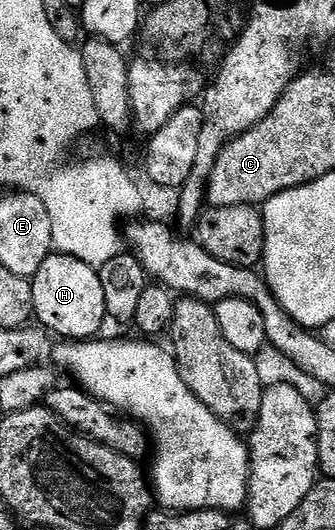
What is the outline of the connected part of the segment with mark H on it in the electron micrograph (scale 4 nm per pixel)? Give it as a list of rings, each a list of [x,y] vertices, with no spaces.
[[[52,254],[41,262],[37,274],[30,277],[30,281],[33,286],[34,319],[48,332],[71,342],[89,340],[102,333],[99,331],[108,314],[105,310],[105,290],[101,290],[101,278],[96,269],[72,256]]]

